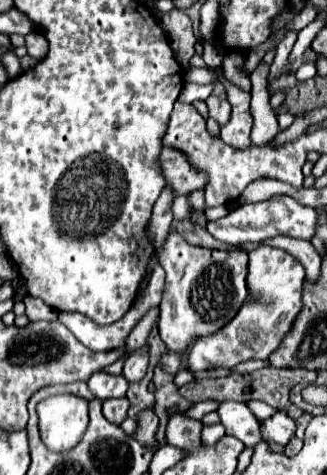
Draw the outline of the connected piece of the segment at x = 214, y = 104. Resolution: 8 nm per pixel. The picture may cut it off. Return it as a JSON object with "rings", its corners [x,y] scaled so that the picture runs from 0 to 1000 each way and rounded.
{"rings":[[[642,200],[642,204],[630,208],[630,221],[636,221],[636,229],[642,229],[642,246],[654,246],[673,263],[685,263],[685,259],[697,255],[697,242],[703,242],[703,217],[697,217],[697,213]]]}

